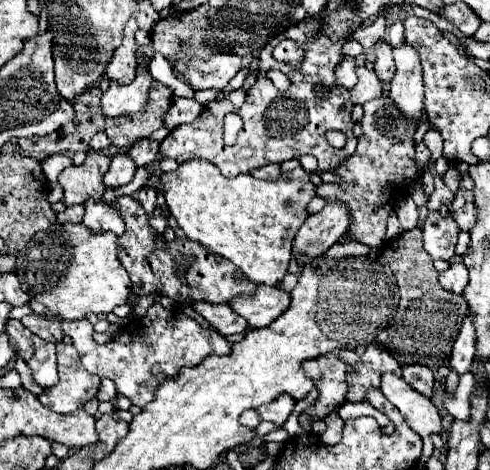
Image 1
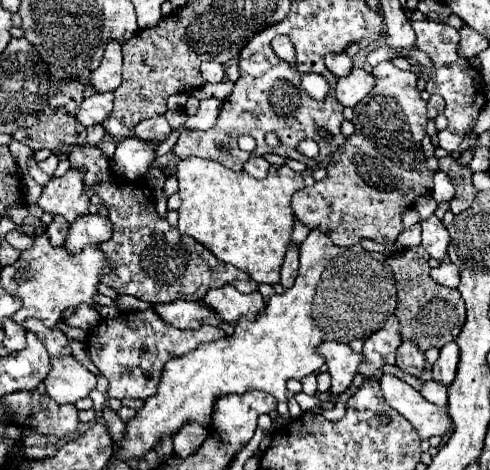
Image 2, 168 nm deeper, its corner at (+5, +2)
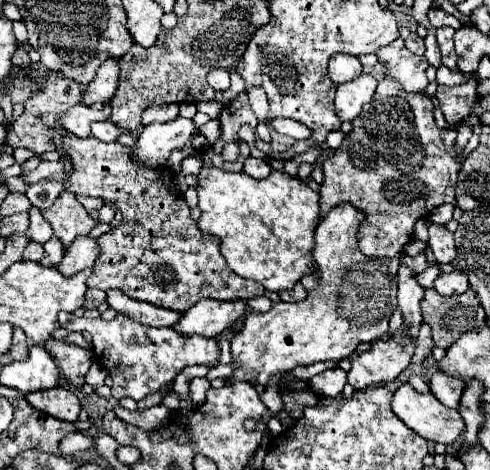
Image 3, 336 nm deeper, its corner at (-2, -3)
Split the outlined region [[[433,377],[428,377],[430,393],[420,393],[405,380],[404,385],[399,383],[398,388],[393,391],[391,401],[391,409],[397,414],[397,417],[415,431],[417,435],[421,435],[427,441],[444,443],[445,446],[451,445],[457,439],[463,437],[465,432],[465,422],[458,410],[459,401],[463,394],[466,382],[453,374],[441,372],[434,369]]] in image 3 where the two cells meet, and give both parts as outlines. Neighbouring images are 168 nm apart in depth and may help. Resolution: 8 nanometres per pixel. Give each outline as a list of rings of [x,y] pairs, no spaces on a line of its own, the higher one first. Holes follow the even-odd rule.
[[[434,369],[433,377],[428,377],[430,393],[435,395],[436,400],[447,408],[458,408],[466,382],[453,374]]]
[[[405,380],[404,385],[399,383],[398,388],[393,391],[391,401],[391,409],[397,414],[397,417],[415,431],[417,435],[421,435],[427,441],[434,441],[437,443],[444,443],[445,446],[451,445],[457,439],[463,437],[465,432],[465,422],[459,413],[458,408],[447,408],[436,400],[432,393],[420,393]]]

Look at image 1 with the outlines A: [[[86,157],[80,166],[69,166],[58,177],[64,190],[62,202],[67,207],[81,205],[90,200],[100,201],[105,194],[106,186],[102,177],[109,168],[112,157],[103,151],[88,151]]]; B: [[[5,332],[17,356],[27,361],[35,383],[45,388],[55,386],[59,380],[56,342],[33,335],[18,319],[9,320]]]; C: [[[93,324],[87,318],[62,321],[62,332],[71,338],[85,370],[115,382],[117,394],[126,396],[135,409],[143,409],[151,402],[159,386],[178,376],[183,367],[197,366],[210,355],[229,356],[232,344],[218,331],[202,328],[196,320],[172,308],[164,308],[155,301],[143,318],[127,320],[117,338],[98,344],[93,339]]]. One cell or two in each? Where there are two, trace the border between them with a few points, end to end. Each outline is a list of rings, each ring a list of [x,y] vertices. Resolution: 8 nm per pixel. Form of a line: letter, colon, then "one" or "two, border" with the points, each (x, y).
A: one
B: two, border (34, 335), (31, 338), (33, 356), (27, 361)
C: one

